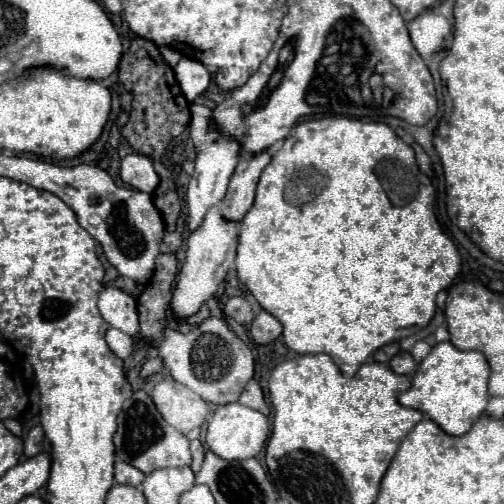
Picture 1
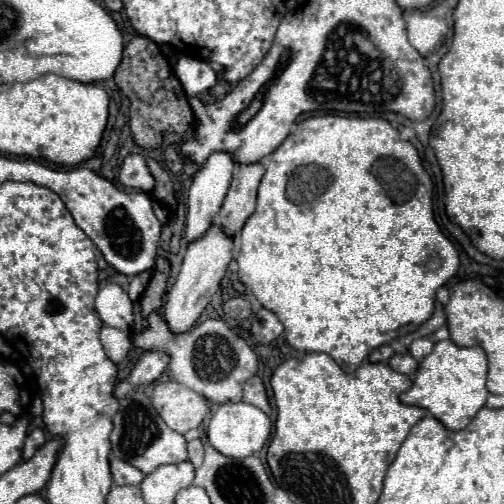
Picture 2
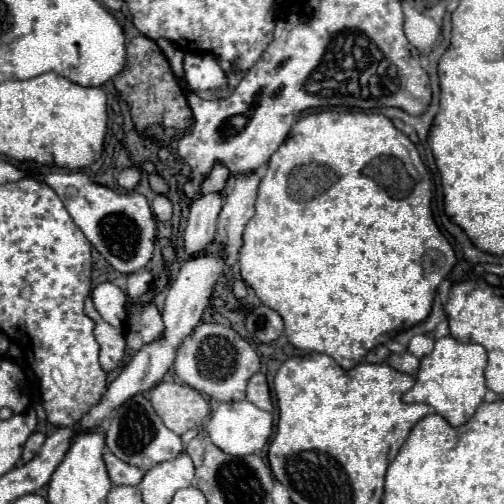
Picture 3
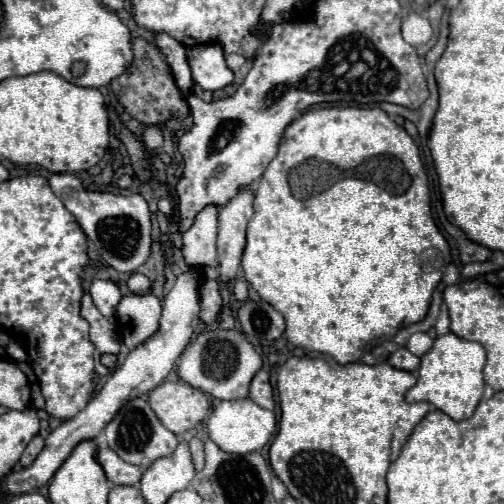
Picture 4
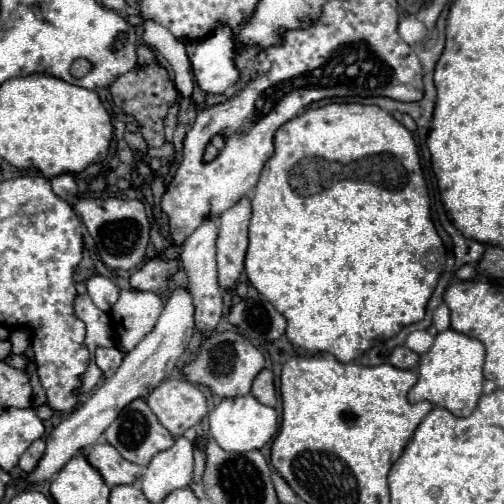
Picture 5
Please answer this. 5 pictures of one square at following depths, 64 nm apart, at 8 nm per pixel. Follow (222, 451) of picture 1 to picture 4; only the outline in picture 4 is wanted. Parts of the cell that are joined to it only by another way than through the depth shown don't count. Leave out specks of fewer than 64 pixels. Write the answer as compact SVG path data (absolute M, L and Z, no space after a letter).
M250 398L244 400L228 400L228 402L218 402L208 418L208 436L224 450L230 454L248 454L260 450L264 444L270 442L274 430L276 430L276 416L272 410L260 408L254 404Z

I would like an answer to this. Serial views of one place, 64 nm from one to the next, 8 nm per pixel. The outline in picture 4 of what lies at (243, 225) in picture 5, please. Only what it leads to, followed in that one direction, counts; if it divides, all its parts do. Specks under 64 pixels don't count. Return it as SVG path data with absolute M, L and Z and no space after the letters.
M252 186L240 192L220 208L218 214L218 268L220 280L228 282L240 268L240 258L246 246L246 224L254 216Z

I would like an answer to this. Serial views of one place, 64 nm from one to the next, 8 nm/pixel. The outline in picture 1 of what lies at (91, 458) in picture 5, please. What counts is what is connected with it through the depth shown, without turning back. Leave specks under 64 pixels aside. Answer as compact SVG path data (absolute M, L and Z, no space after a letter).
M118 460L118 462L116 462L116 466L114 466L114 478L116 478L116 482L118 482L118 484L140 486L140 484L142 484L142 480L144 480L144 474L142 474L138 468L134 468L132 464Z

